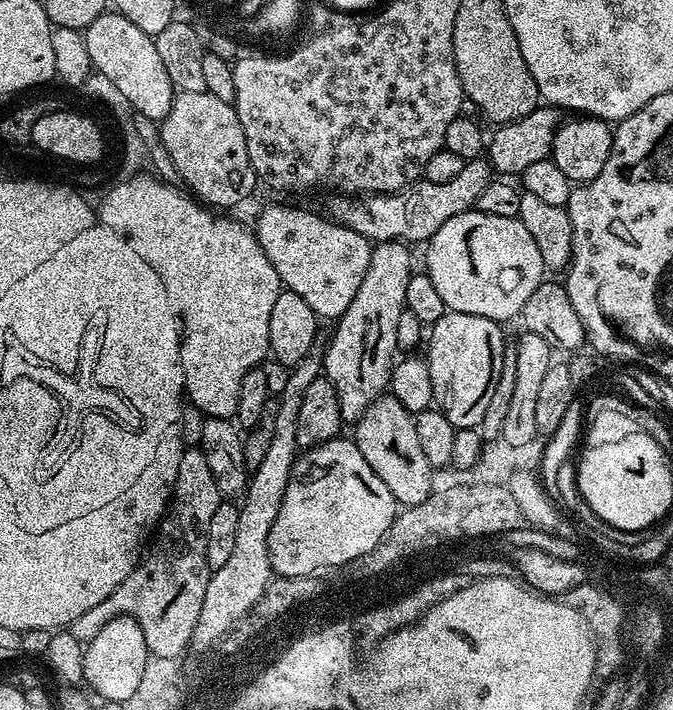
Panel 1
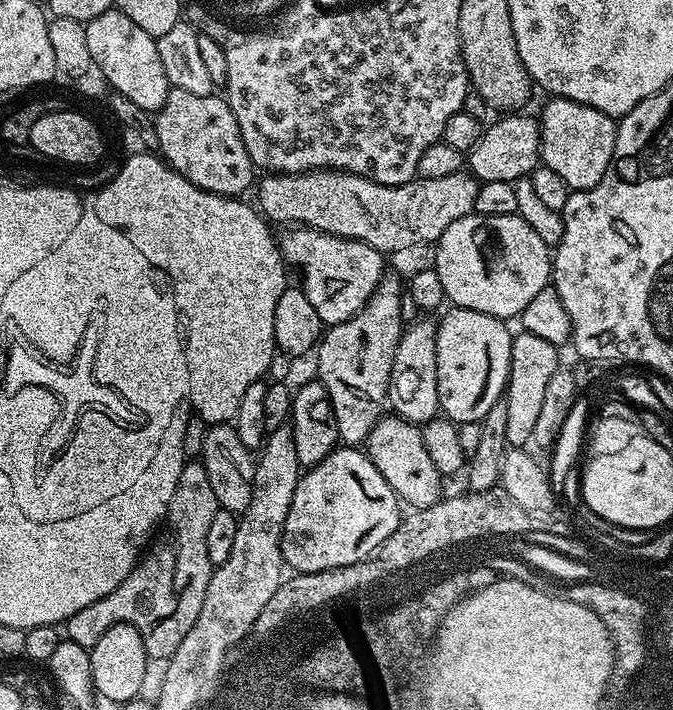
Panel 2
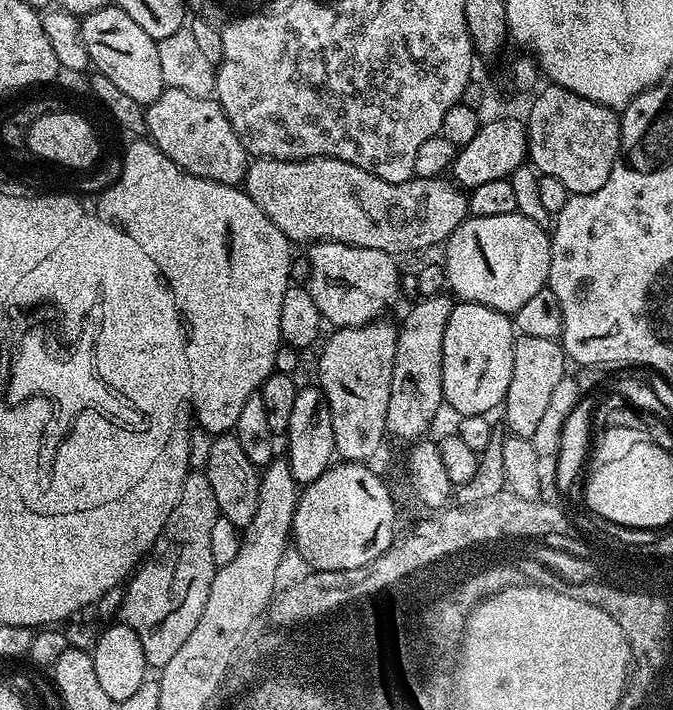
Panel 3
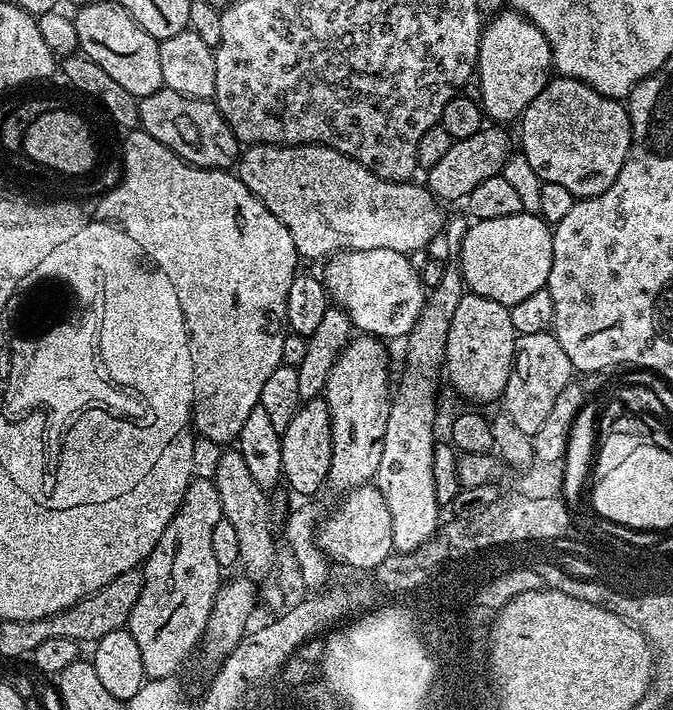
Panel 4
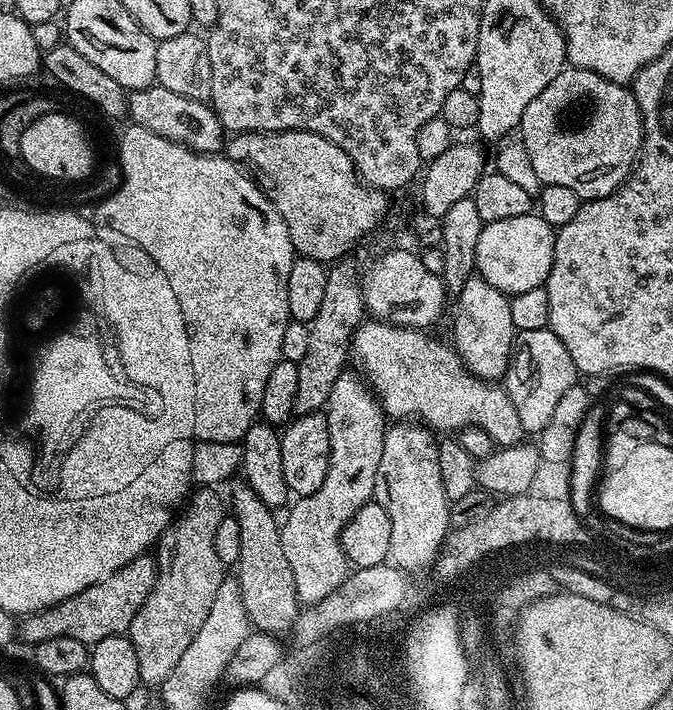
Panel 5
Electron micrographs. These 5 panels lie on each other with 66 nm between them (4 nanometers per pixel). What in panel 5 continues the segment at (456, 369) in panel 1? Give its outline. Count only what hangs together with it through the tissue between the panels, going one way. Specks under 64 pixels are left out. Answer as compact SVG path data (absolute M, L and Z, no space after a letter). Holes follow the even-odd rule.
M479 274L469 276L468 281L462 286L462 290L455 293L456 313L452 316L452 337L451 343L461 358L464 365L476 376L483 380L499 381L505 370L508 368L508 360L512 357L512 345L516 338L516 327L510 318L510 299L504 295L502 290L490 286L490 282L483 280Z

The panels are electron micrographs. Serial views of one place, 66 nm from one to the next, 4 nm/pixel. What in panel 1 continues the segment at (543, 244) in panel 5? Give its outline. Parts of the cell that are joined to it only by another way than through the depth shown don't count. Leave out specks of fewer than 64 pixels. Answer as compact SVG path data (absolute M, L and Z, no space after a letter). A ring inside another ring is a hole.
M469 210L458 214L454 218L450 218L450 222L445 222L436 233L426 242L428 253L424 256L423 267L428 273L430 282L434 282L434 286L438 289L438 295L441 296L445 309L449 312L461 312L462 314L478 314L482 318L490 318L497 322L505 322L504 320L512 320L523 313L526 306L526 298L530 298L530 294L534 294L534 290L538 290L538 286L545 283L546 269L542 262L542 253L538 250L538 245L534 243L534 237L530 235L530 230L526 230L526 226L522 226L519 218L494 218L494 214L482 214L475 210Z

